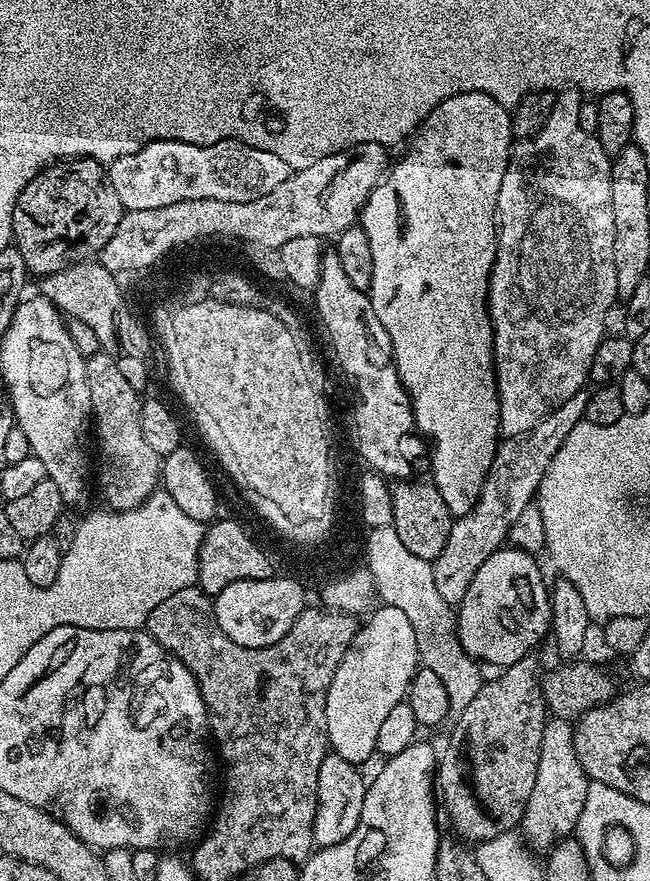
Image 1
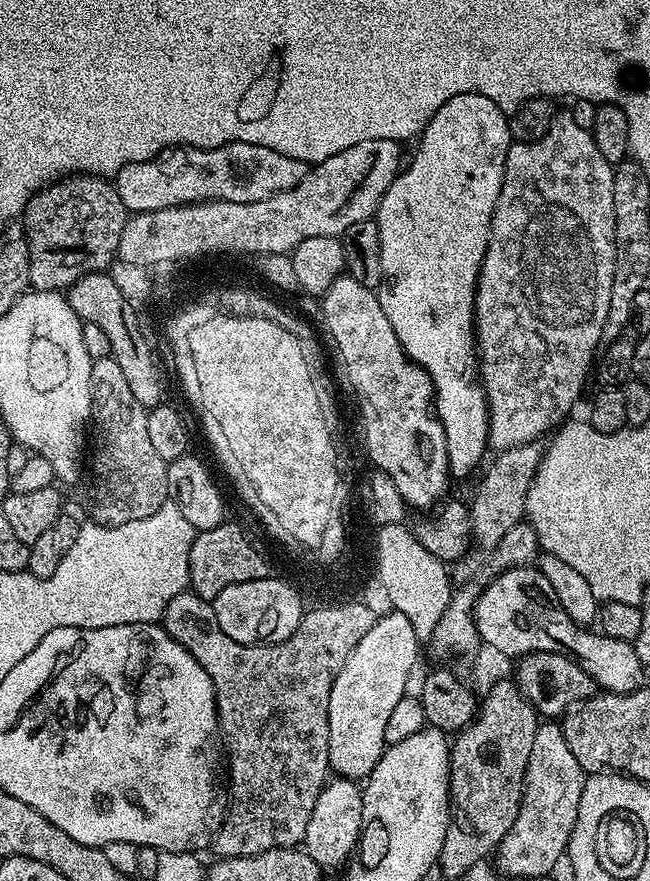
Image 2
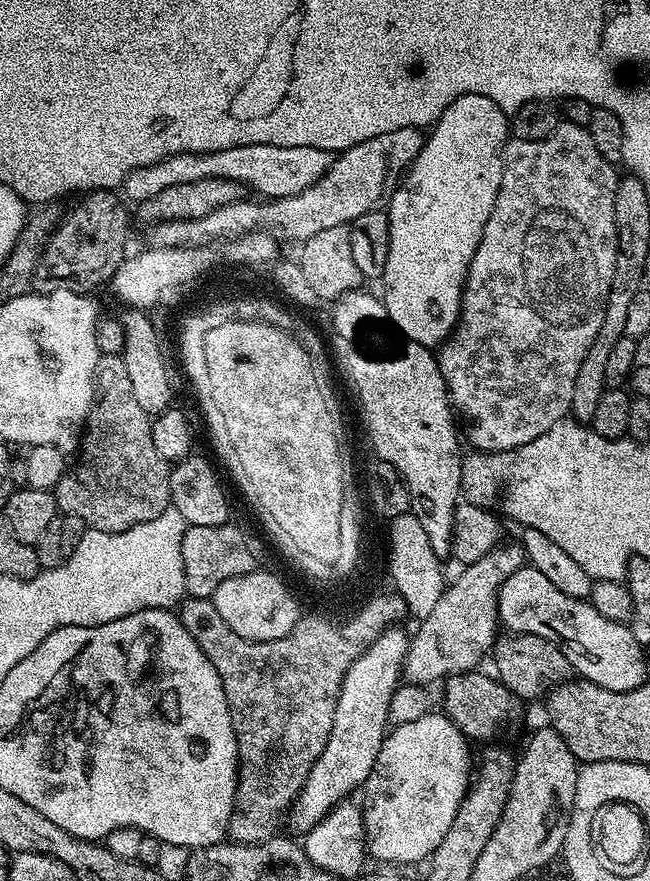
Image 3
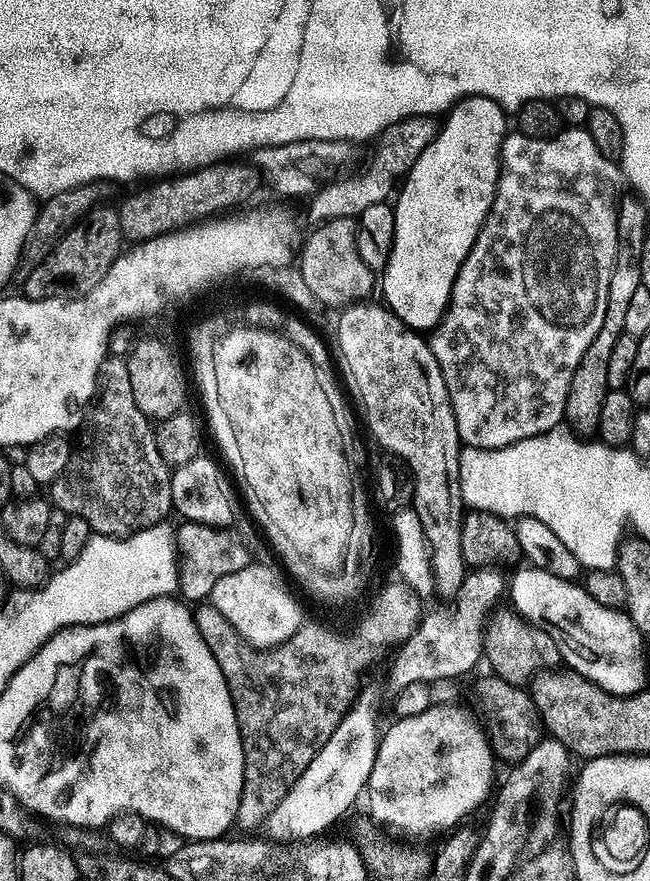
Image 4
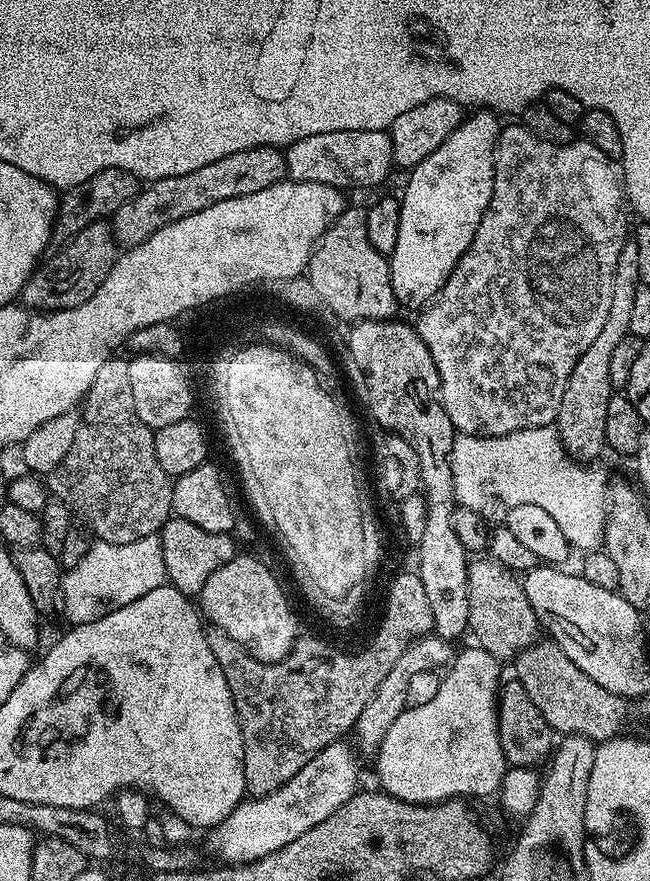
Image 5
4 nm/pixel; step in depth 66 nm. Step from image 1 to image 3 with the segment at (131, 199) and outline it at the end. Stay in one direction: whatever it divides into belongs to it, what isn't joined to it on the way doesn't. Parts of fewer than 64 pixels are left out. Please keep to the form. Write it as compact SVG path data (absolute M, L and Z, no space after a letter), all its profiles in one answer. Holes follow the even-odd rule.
M251 144L205 154L184 152L182 155L170 156L158 164L134 170L122 181L122 192L133 202L139 202L154 198L154 194L162 194L162 190L170 190L170 186L182 186L186 182L235 180L245 189L253 188L254 191L261 192L264 195L261 197L281 200L287 196L302 194L302 190L314 186L318 178L327 174L333 159L333 153L314 146Z

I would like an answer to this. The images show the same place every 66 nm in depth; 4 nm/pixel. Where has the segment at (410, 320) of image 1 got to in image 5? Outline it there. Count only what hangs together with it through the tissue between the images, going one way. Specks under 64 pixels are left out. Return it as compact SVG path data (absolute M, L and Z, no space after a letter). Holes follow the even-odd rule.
M491 110L473 111L473 116L461 119L459 126L422 162L407 173L408 185L404 188L404 196L399 197L400 221L398 222L398 246L394 246L390 257L392 285L397 305L420 310L439 294L442 286L450 278L454 266L466 254L474 234L478 230L478 222L482 222L482 214L490 206L490 198L494 190L494 170L496 169L496 139L500 137L501 121L497 113Z

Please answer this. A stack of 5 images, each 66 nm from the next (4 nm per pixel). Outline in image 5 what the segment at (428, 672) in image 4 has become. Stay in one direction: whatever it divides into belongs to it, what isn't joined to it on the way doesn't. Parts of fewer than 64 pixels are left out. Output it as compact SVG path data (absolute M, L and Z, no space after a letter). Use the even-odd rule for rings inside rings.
M429 634L423 636L421 640L415 640L402 654L402 658L398 658L398 662L394 662L394 666L390 666L390 674L386 674L386 678L382 678L374 698L370 698L370 702L366 702L362 714L358 714L356 719L354 737L356 736L357 741L355 740L355 743L358 748L358 743L360 743L361 749L359 748L359 751L361 753L364 751L368 758L375 757L382 746L382 738L386 738L386 730L390 730L390 726L394 726L394 718L398 718L398 714L404 712L406 707L406 682L410 682L412 675L422 674L422 670L434 672L451 665L454 659L452 647L453 645L442 637Z

